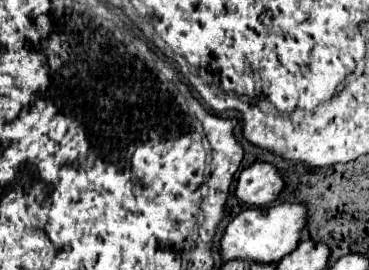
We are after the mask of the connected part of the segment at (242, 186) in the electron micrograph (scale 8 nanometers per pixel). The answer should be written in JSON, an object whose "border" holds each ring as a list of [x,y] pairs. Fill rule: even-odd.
{"border":[[[254,163],[240,173],[234,195],[242,203],[262,207],[272,203],[282,189],[284,181],[270,163]]]}

